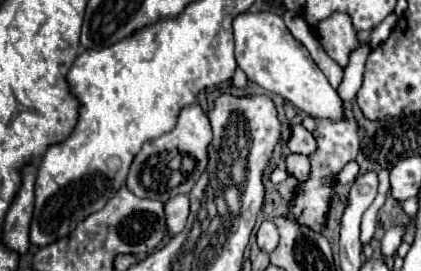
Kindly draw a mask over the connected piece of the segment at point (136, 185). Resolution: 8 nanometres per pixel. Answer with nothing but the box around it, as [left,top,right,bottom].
[126,104,212,202]

